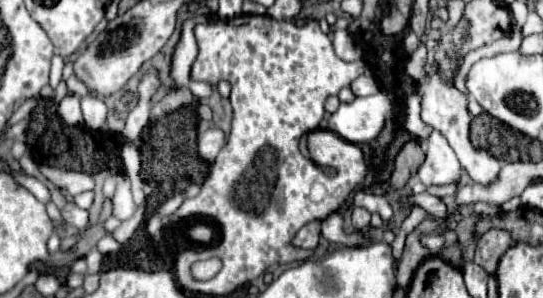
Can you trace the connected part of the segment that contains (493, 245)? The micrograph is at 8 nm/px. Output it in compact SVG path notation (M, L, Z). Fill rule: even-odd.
M492 228L478 240L474 262L490 274L490 256L500 256L514 244L516 244L516 240L510 236L510 232Z

